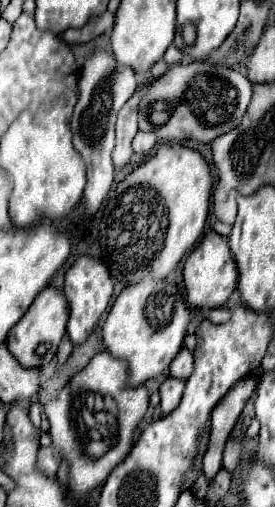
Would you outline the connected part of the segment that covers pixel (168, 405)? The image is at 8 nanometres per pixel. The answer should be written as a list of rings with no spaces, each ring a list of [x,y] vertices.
[[[166,378],[160,386],[160,410],[162,416],[170,414],[182,400],[184,394],[184,382],[182,380],[174,380],[174,378]]]

